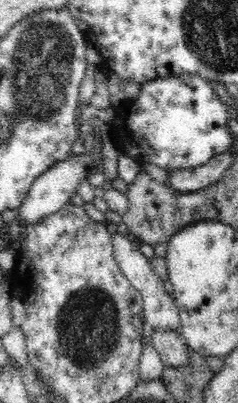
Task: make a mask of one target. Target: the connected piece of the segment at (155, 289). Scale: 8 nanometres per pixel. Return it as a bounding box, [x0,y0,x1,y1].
[113,233,182,333]

